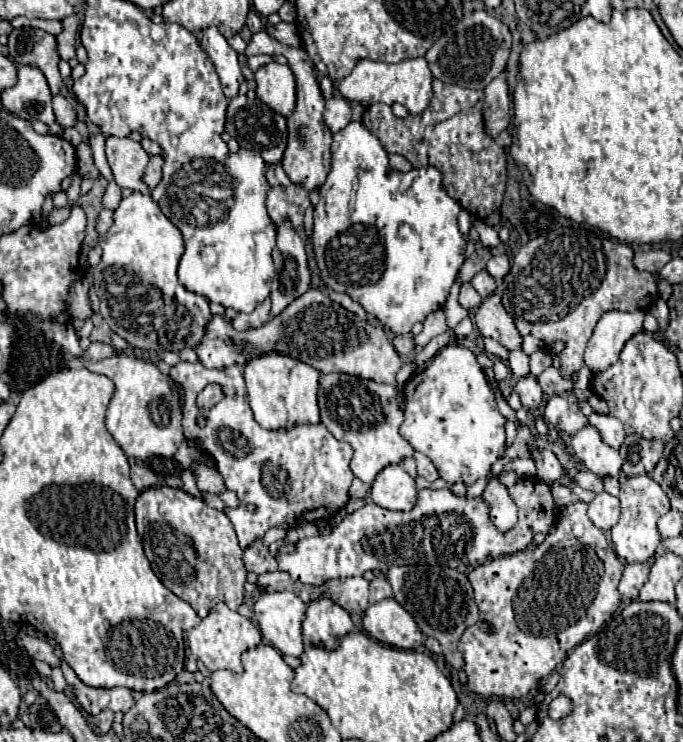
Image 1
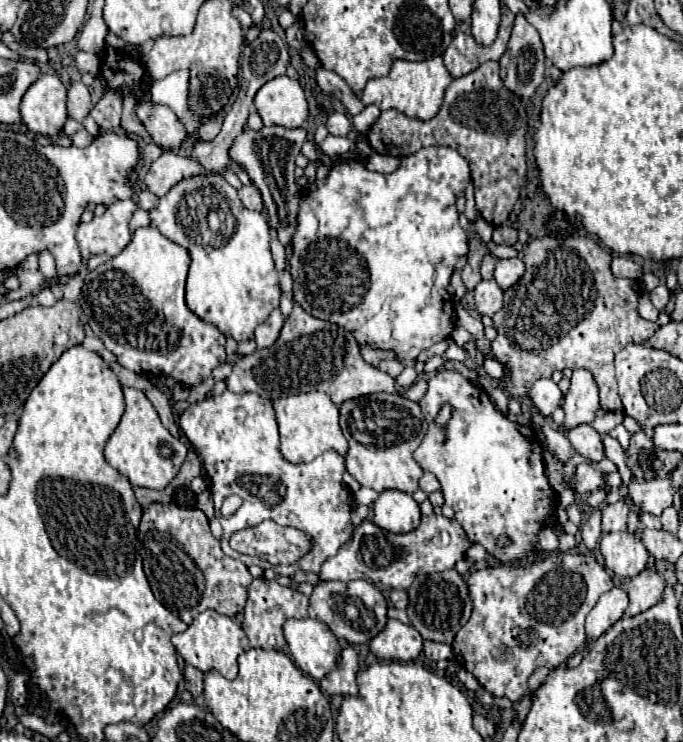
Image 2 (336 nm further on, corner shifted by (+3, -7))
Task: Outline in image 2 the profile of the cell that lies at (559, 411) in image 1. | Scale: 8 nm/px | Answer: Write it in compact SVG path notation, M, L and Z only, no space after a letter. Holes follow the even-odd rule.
M577 425L575 429L567 429L567 437L571 441L571 447L583 455L589 461L601 461L603 455L603 443L601 435L591 425Z

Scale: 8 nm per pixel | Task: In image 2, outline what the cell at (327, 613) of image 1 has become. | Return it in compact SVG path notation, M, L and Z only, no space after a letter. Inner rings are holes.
M345 645L337 667L319 681L319 687L329 695L357 695L355 673L359 669L357 651L351 645Z

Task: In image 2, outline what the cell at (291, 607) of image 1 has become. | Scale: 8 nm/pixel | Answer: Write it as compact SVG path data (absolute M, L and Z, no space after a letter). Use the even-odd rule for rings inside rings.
M311 617L287 619L283 633L291 659L305 675L319 681L333 671L341 653L341 643L327 625Z

